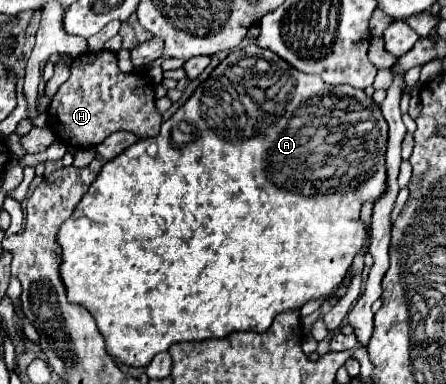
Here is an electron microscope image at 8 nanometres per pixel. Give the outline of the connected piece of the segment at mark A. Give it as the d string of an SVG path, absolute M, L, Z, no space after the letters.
M256 43L232 51L194 95L162 123L158 137L140 139L102 167L98 179L90 185L72 217L62 223L56 241L62 249L60 279L66 287L66 297L70 303L86 307L106 339L108 355L112 355L118 365L126 367L146 367L154 355L168 351L180 341L222 339L234 331L268 331L278 313L300 309L310 299L322 297L342 283L346 269L368 237L360 221L360 207L364 201L376 201L386 191L386 131L388 127L380 107L372 97L366 97L362 89L348 85L334 87L324 83L320 75L300 73Z

